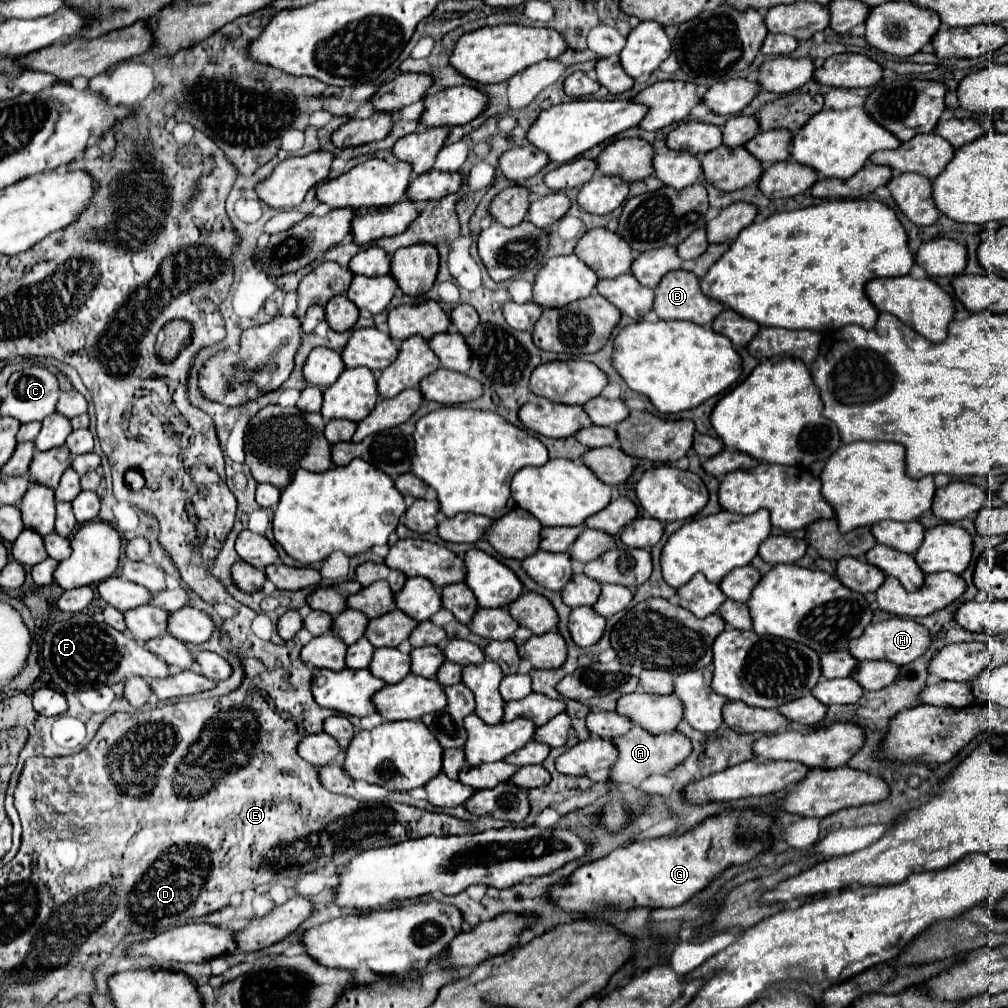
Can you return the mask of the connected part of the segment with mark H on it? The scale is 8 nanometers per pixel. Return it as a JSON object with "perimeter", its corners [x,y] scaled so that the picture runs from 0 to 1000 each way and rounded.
{"perimeter":[[[884,612],[872,618],[864,618],[860,626],[852,634],[846,634],[842,638],[842,646],[848,654],[880,654],[890,660],[900,660],[908,654],[912,654],[924,640],[924,628],[920,622],[910,618],[908,614],[898,614],[898,612]]]}

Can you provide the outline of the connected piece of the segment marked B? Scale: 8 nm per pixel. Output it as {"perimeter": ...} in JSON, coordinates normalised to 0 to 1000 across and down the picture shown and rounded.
{"perimeter":[[[664,269],[650,287],[650,311],[654,316],[678,316],[703,324],[717,309],[713,299],[697,293],[693,275],[686,269]]]}

